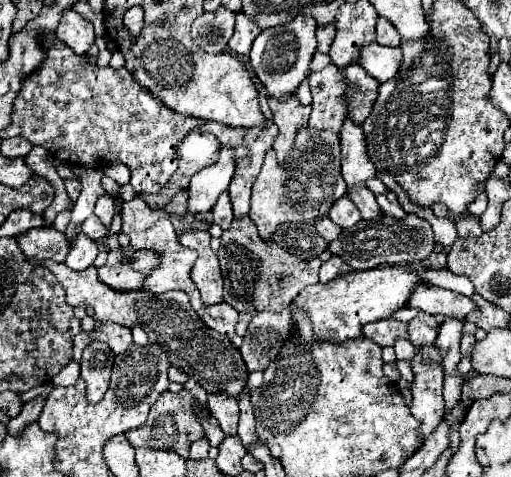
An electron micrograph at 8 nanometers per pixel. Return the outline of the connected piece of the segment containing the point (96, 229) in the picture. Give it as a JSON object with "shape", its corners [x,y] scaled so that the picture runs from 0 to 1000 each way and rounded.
{"shape":[[[186,449],[182,453],[174,453],[162,470],[159,470],[159,486],[166,491],[166,495],[174,495],[178,503],[198,503],[202,495],[209,495],[209,478],[202,478],[202,470],[194,465],[194,457],[186,457]]]}

